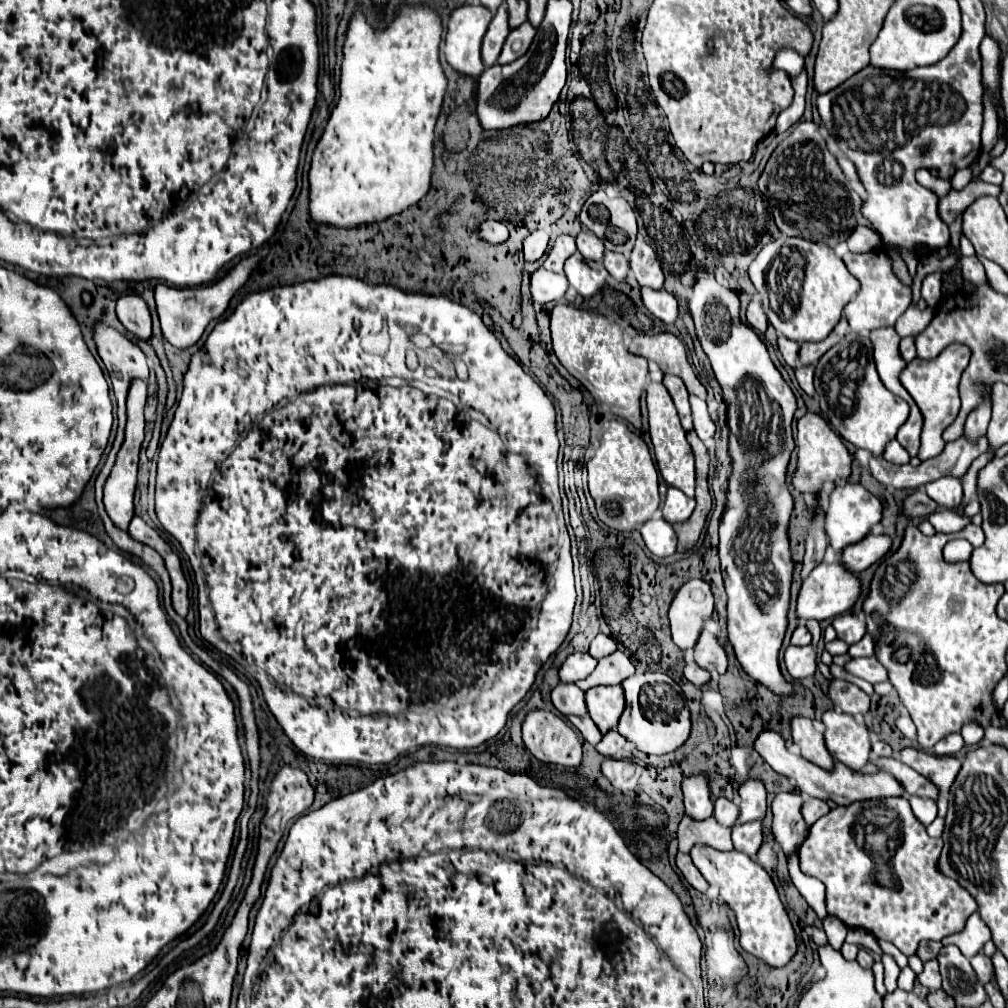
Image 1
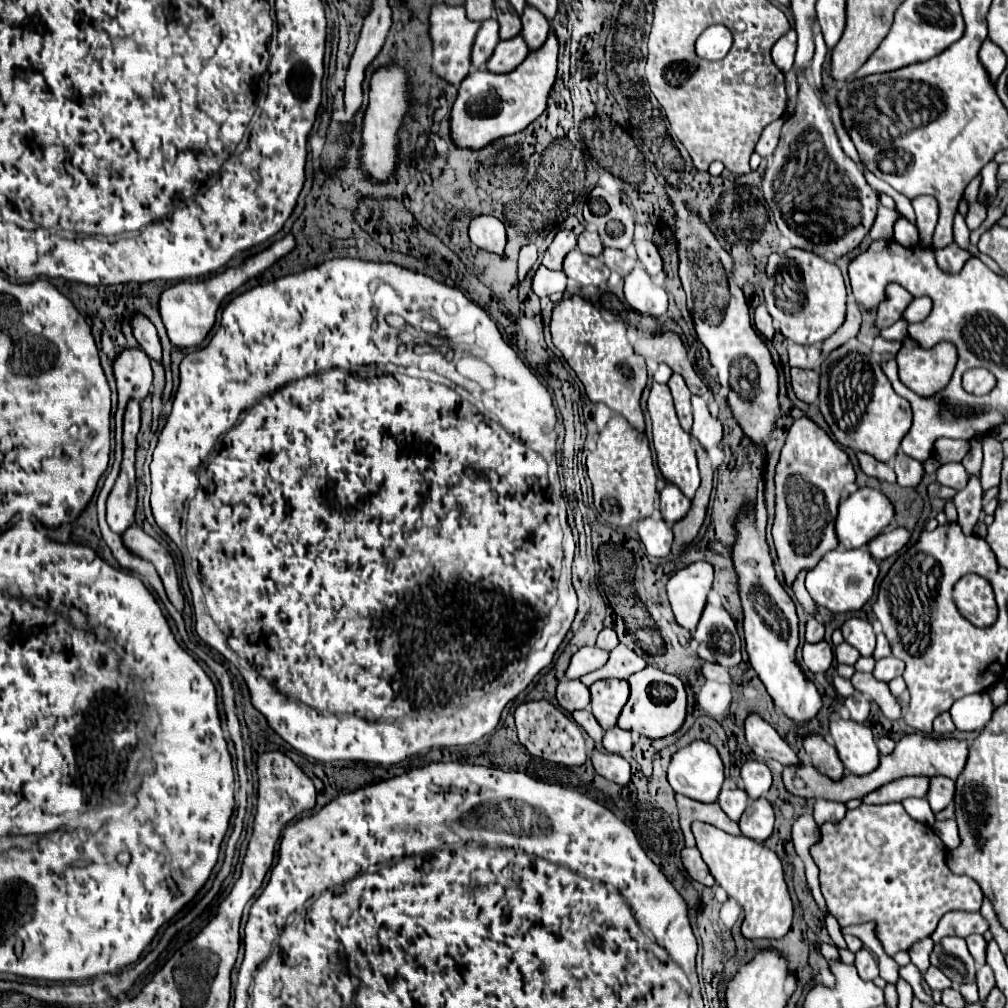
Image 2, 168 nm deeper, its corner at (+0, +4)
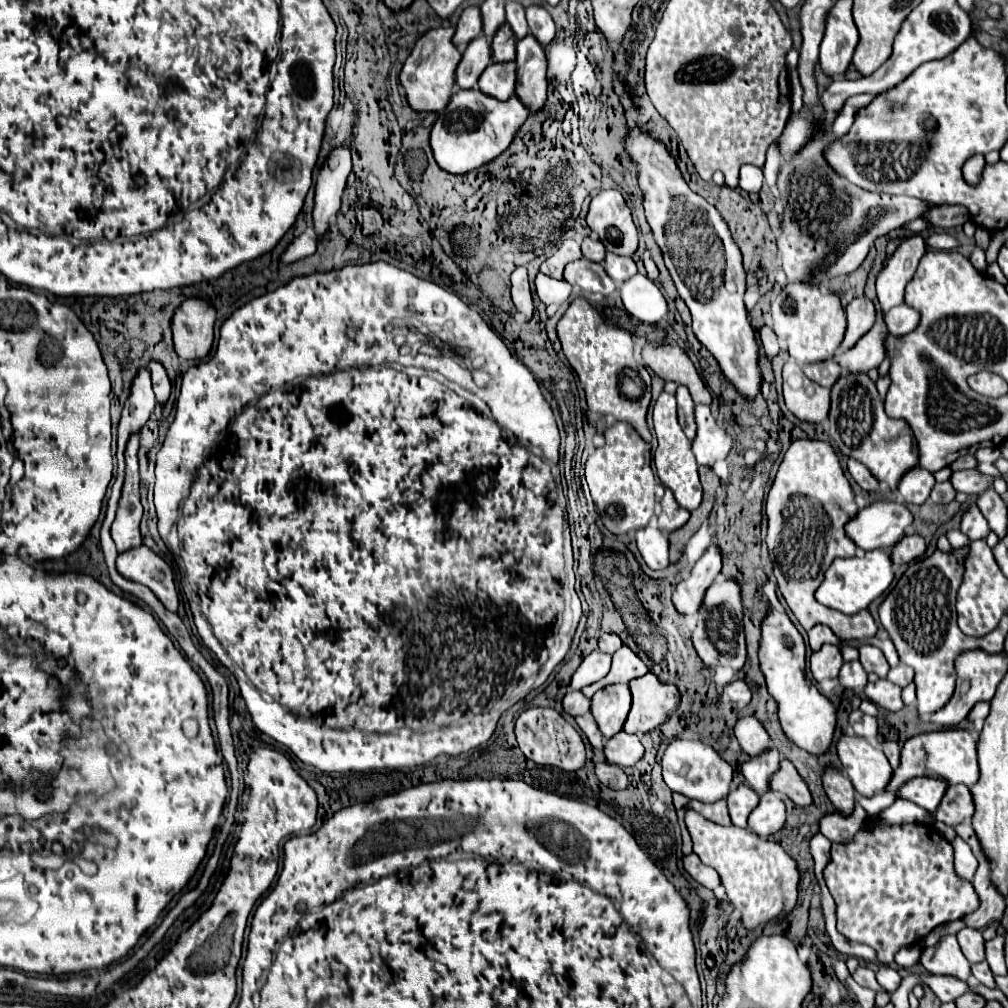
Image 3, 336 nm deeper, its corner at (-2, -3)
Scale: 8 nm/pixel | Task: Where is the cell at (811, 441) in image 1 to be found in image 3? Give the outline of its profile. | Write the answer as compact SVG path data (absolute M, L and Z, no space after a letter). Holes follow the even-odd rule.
M798 439L790 445L790 449L784 455L784 461L780 463L780 469L776 473L774 485L768 493L766 499L766 513L768 513L768 549L770 555L774 559L774 575L778 579L778 589L784 595L788 607L792 609L792 613L796 615L798 623L810 631L812 625L816 623L824 623L828 625L840 639L866 639L876 635L876 621L870 615L868 609L856 613L856 615L844 615L836 609L824 607L822 603L816 601L814 593L820 587L820 583L824 581L824 573L826 569L832 565L834 559L838 557L854 557L858 547L856 543L846 535L844 525L856 517L858 507L854 503L854 493L850 489L850 483L840 467L840 461L832 449L830 443L826 441L812 441L812 439Z

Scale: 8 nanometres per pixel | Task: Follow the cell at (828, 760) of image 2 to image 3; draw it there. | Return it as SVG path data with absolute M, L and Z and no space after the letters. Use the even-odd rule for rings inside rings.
M826 769L822 781L824 781L824 791L826 791L828 799L832 801L832 805L842 815L850 815L854 811L856 791L854 791L852 783L846 779L846 775L836 769Z

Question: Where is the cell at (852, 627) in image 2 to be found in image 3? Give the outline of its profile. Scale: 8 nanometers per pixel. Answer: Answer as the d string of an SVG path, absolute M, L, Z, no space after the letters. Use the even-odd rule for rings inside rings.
M862 645L858 651L860 651L860 663L862 663L862 667L868 673L876 673L880 679L884 679L888 669L890 669L888 661L884 659L884 653L878 647L872 647L872 645Z

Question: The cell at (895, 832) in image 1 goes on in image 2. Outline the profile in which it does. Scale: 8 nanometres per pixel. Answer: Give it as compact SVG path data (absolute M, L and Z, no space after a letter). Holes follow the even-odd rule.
M860 804L838 824L820 826L820 842L810 846L820 870L820 890L826 908L838 924L876 924L876 936L888 956L934 934L940 918L952 910L978 912L984 894L968 876L956 876L946 866L946 846L934 830L910 818L902 804Z

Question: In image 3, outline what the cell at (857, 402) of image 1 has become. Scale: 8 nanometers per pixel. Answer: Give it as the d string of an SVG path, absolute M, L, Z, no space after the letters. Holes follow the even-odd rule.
M844 373L832 387L830 407L830 437L846 457L854 457L864 463L878 481L888 483L894 491L904 473L918 465L918 451L914 449L914 435L908 423L890 419L884 411L884 403L876 391L876 385L866 373Z

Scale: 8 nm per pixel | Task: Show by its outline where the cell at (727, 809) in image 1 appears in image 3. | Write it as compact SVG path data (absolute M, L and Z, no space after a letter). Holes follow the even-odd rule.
M746 783L728 793L728 813L736 827L748 827L748 815L758 805L758 799L760 795L756 795L756 791L752 791L752 787L748 787Z

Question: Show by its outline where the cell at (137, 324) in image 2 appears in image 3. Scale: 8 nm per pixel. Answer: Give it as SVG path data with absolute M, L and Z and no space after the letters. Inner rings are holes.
M156 361L150 363L150 373L152 373L152 387L154 387L156 401L160 405L164 405L168 401L168 395L170 395L170 379L168 379L164 367Z

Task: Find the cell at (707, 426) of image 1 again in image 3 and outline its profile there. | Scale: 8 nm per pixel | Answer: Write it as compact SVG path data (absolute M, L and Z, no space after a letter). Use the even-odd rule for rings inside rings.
M696 405L698 433L692 441L692 453L698 465L712 467L716 461L726 459L732 447L730 435L716 423L708 405Z

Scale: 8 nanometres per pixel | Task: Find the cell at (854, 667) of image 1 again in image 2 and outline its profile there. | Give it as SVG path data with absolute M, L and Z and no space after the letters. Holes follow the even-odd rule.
M894 656L876 660L876 666L874 666L874 670L872 670L874 678L876 678L876 680L882 680L882 682L890 682L892 678L900 676L902 672L904 672L904 664L902 664L902 660L898 660L898 658L894 658Z

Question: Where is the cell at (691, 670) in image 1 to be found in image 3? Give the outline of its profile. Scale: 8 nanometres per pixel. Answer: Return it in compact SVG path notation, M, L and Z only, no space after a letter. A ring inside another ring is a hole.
M737 679L726 685L723 694L727 695L734 704L749 704L752 698L752 692L747 683L742 679Z

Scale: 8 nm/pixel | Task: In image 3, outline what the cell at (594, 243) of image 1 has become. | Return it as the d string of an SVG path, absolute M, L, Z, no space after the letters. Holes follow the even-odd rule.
M586 239L582 241L582 255L588 259L588 261L594 261L594 263L602 263L604 261L604 245L600 241L592 241L592 239Z

